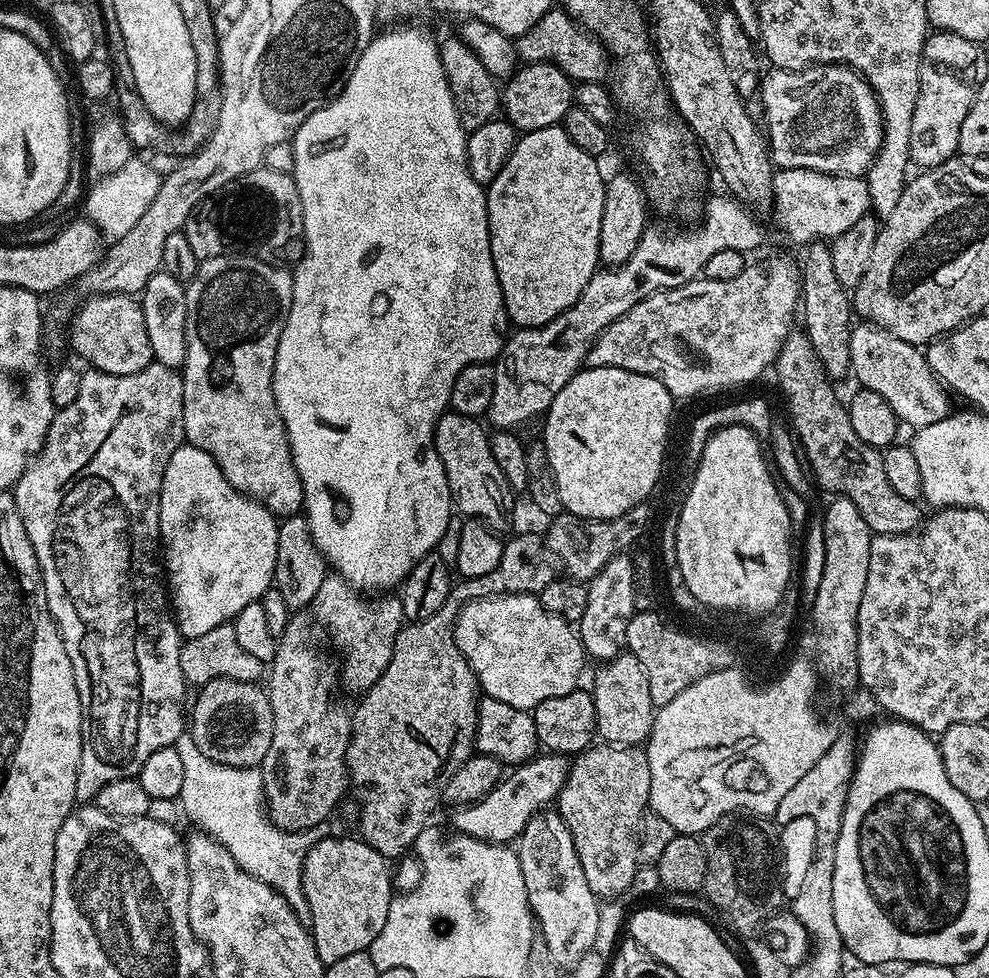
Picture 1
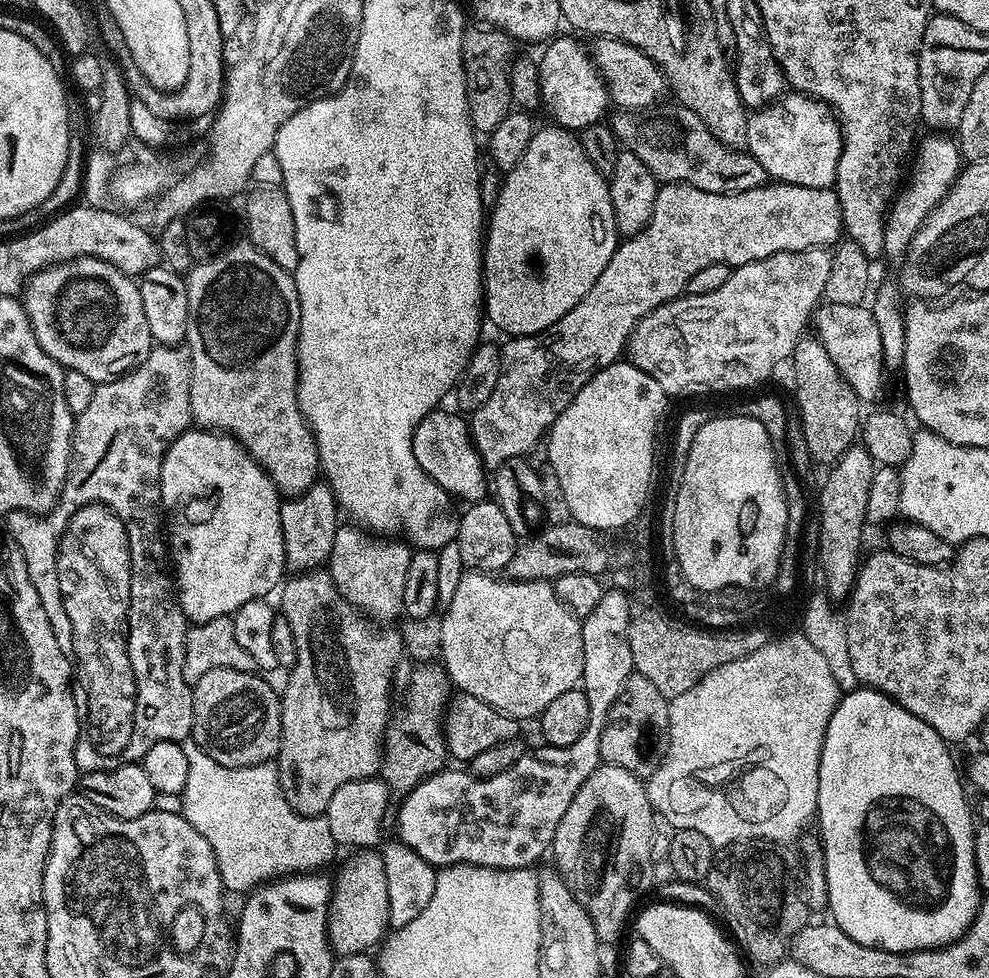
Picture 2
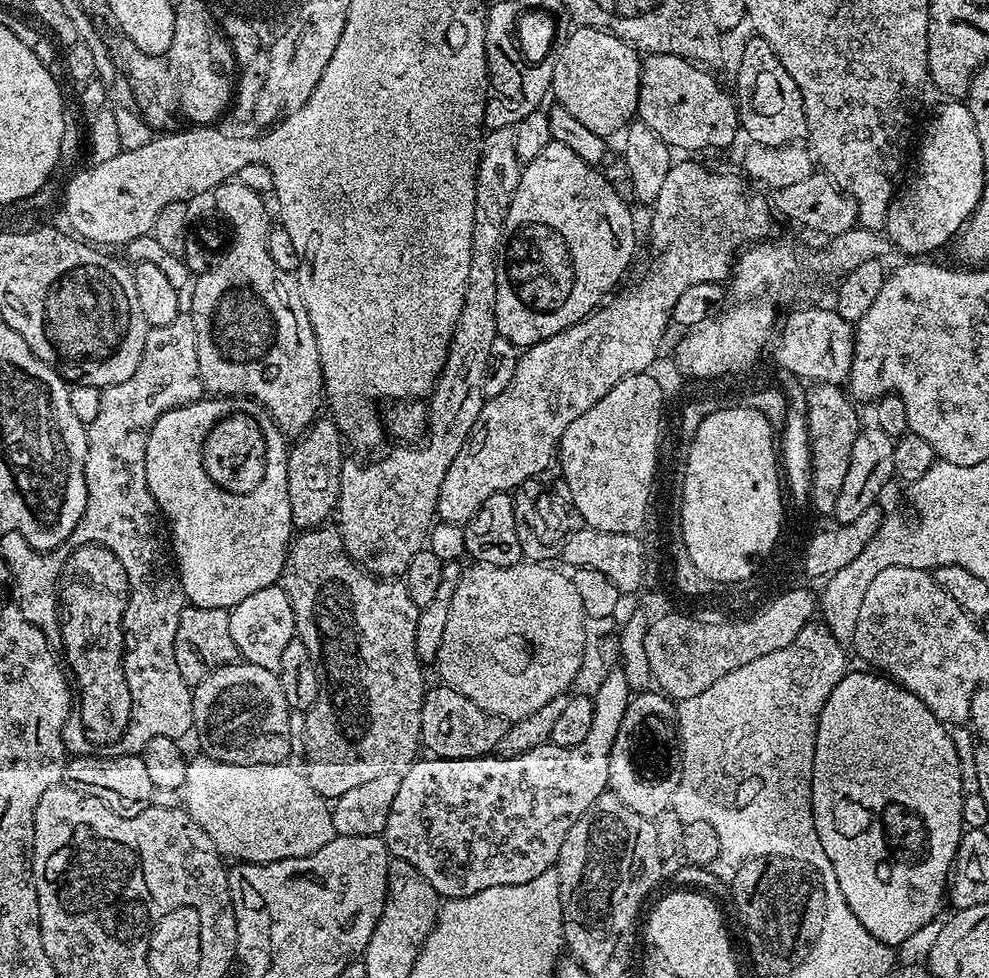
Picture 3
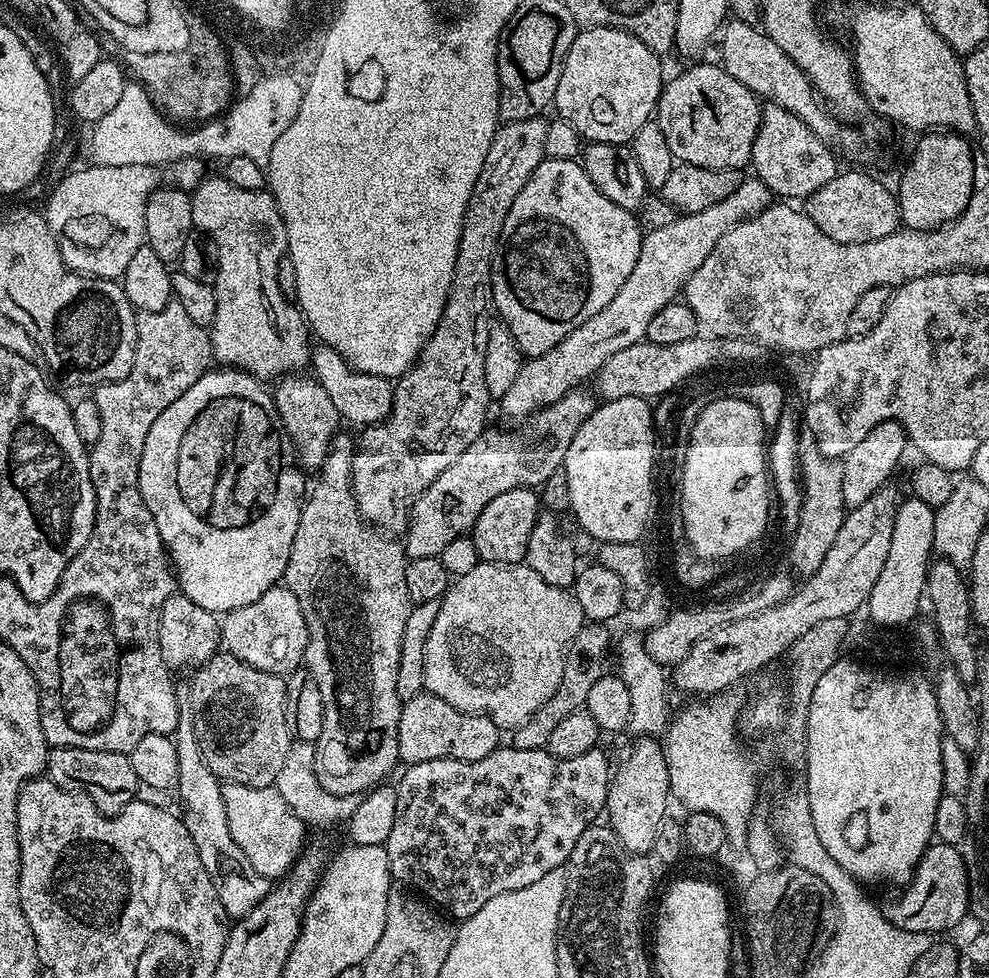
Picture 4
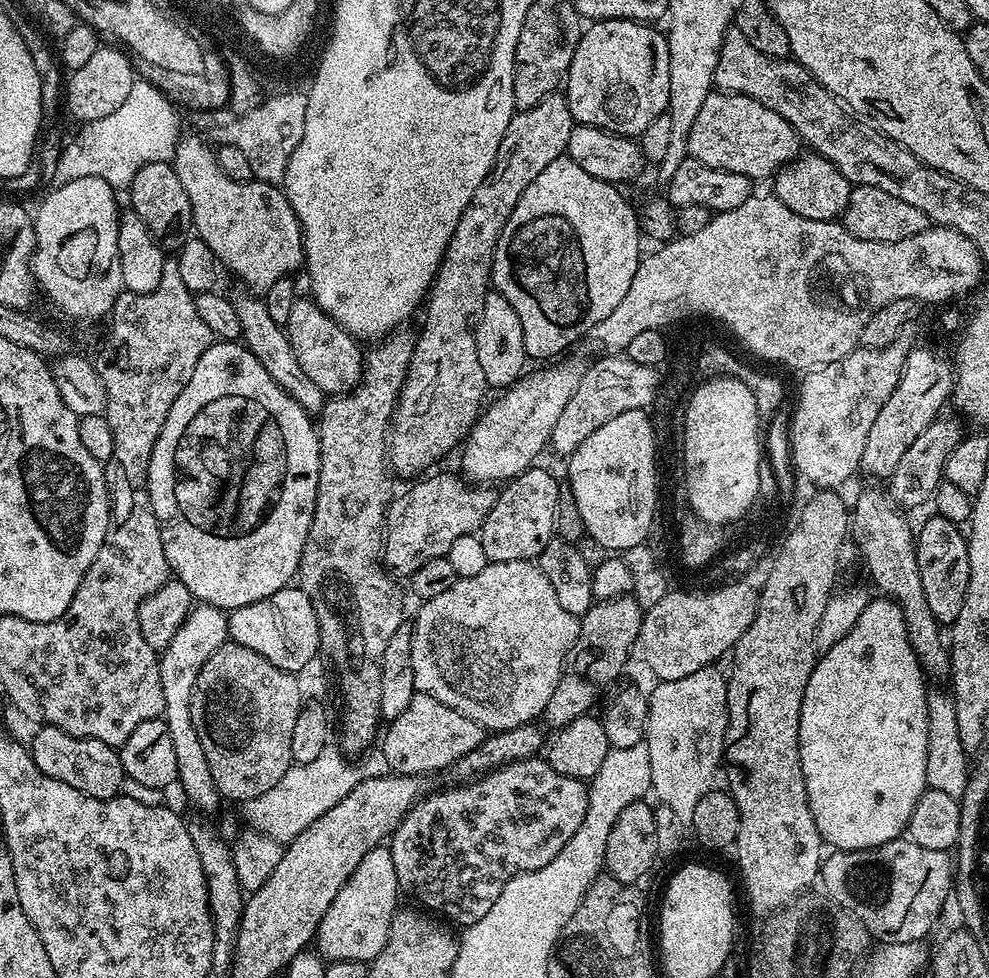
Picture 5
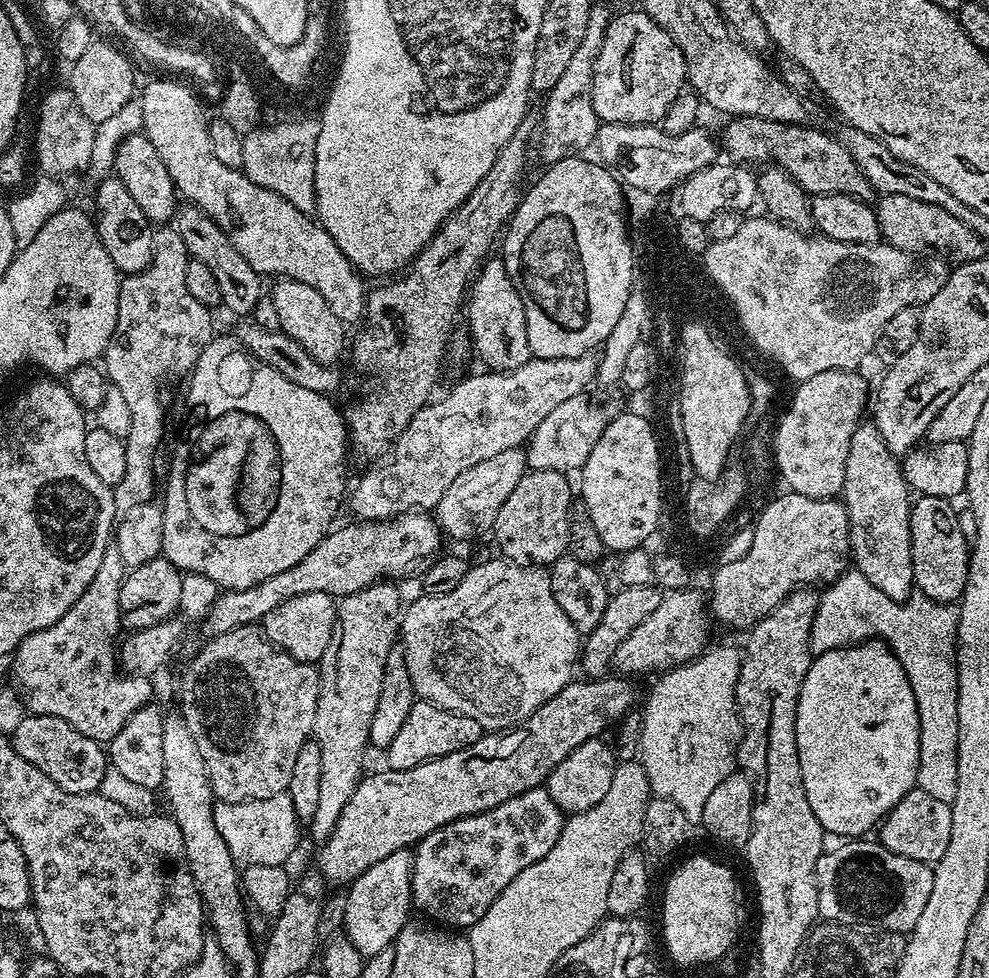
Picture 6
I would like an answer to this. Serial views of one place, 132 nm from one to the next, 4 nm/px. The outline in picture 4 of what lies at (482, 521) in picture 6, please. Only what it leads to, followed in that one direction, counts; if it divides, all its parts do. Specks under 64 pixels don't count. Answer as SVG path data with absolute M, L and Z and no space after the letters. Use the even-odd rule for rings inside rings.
M744 178L733 192L726 194L726 198L722 198L722 202L714 202L714 206L706 206L706 210L677 215L677 220L672 220L669 224L660 224L657 228L650 229L649 232L647 229L640 242L638 262L634 262L634 270L630 270L630 278L622 282L622 290L618 290L618 294L614 294L611 302L602 306L602 310L598 310L594 318L582 322L578 330L570 330L570 334L566 334L566 338L562 338L558 346L546 350L546 354L541 356L525 359L524 365L518 370L518 378L514 378L510 390L506 390L506 394L499 397L498 404L501 410L510 419L516 420L512 422L523 421L533 412L539 412L547 404L558 402L558 398L562 398L573 388L579 387L584 382L582 380L588 379L589 381L595 377L600 367L611 356L618 354L618 350L626 350L626 346L641 343L646 337L646 326L650 326L650 318L654 318L654 314L658 314L662 306L673 303L683 293L684 285L688 283L694 270L698 270L698 266L702 266L702 262L710 258L710 250L718 246L718 238L722 238L722 234L726 234L742 221L750 219L751 216L757 216L763 208L773 203L773 200L772 193L762 181L755 178L749 178L749 180Z

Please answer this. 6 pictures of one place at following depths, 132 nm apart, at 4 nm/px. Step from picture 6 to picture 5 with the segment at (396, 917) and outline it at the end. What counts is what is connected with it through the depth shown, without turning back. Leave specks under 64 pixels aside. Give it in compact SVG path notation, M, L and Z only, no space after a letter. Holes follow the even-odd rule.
M381 846L370 850L358 862L358 870L350 874L346 886L338 890L330 910L322 918L316 931L315 947L325 961L363 960L372 961L386 946L390 934L392 918L398 911L396 896L400 892L400 883L394 874L394 858L391 847Z

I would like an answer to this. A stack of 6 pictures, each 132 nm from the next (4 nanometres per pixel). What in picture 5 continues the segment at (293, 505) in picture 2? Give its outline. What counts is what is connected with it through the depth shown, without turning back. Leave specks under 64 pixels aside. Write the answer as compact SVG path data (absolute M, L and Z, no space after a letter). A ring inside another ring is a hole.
M248 290L239 291L231 293L230 299L234 306L234 314L238 314L240 319L240 334L244 347L252 351L254 358L258 358L258 362L262 362L266 374L270 374L270 378L290 398L294 398L294 402L298 402L304 407L305 412L319 414L324 409L326 393L318 386L314 386L314 382L310 382L310 377L304 373L302 366L298 366L298 358L294 358L294 350L288 341L287 331L281 325L276 324L274 318L270 318L264 301L259 295Z

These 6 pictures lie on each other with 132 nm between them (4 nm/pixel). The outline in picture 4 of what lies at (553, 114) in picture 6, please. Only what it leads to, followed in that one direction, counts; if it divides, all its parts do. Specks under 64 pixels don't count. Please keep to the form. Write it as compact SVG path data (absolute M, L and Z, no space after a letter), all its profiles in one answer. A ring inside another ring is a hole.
M535 116L534 118L526 118L525 120L509 120L501 123L496 129L494 138L490 142L490 150L486 150L486 162L482 162L482 174L478 174L478 182L474 182L472 193L470 194L470 202L466 206L466 214L462 222L462 234L458 242L458 258L454 262L454 278L450 282L450 294L446 298L446 306L442 310L442 316L438 322L438 326L430 334L430 338L425 342L420 350L418 357L412 364L412 367L395 381L394 391L392 394L392 409L385 420L379 424L373 424L365 427L364 432L354 444L352 453L352 493L356 499L358 510L364 519L371 522L379 531L385 534L403 534L408 530L408 518L412 514L412 507L415 506L417 498L424 493L424 489L430 486L430 482L434 482L438 478L438 474L442 474L442 470L446 470L446 466L450 466L450 462L458 462L458 458L462 454L462 450L466 450L466 446L470 446L470 442L474 442L474 438L478 438L486 430L484 419L488 416L488 403L490 397L486 390L486 370L484 369L484 359L486 358L486 334L490 323L490 313L493 311L492 302L492 256L496 253L496 244L500 241L500 231L506 222L506 214L510 214L510 206L514 206L514 198L518 198L518 194L522 190L522 186L526 186L526 182L530 178L530 174L534 174L534 170L539 164L546 159L544 155L544 143L546 142L546 130L548 129L548 120Z

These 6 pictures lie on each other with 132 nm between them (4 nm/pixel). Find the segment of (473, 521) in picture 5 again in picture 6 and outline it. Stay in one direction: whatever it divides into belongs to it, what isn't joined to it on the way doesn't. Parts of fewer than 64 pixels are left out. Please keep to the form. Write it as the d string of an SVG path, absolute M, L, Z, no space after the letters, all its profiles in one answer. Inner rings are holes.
M424 510L403 512L393 520L365 520L351 523L345 528L333 527L328 535L322 538L322 542L318 542L318 546L314 546L314 550L310 550L310 554L306 554L302 562L290 566L290 570L282 570L282 574L274 574L274 578L266 578L266 582L258 582L258 586L250 586L246 590L221 591L202 624L202 627L208 631L207 635L214 637L218 634L226 634L230 630L259 625L266 618L266 614L270 614L270 610L282 606L282 602L290 602L290 598L298 598L298 594L325 592L333 598L343 598L377 582L401 582L400 580L406 579L407 576L415 577L441 551L440 526Z

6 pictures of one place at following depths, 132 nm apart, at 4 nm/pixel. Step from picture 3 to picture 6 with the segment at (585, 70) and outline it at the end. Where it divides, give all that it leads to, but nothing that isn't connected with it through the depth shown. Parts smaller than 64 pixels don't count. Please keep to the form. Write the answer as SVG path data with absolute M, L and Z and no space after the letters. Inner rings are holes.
M643 10L636 12L616 12L612 21L606 26L602 38L602 46L594 62L592 78L592 102L597 121L605 124L655 124L663 121L666 110L670 110L670 102L678 98L686 84L690 69L682 50Z

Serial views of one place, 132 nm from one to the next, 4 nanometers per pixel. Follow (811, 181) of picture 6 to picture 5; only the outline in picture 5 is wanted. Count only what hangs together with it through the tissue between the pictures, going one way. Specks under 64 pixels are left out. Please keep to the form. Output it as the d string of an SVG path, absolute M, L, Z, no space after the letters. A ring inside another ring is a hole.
M723 90L708 93L688 135L691 159L711 168L742 174L753 182L775 177L783 164L796 159L801 148L802 141L796 129L782 114L774 114L770 106L762 106L762 102L752 96Z

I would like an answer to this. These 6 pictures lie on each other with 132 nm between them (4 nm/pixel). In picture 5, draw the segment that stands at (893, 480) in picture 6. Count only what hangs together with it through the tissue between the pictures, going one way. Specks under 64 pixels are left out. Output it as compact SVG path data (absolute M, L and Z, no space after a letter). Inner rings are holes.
M883 491L864 492L856 500L856 508L850 512L850 536L856 539L856 548L864 555L868 576L881 588L885 597L895 600L902 610L910 646L925 673L951 677L952 653L949 645L940 637L942 625L930 614L926 593L922 590L920 567L916 561L914 528L904 521L905 513Z

